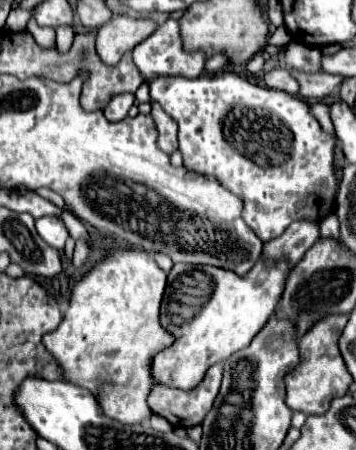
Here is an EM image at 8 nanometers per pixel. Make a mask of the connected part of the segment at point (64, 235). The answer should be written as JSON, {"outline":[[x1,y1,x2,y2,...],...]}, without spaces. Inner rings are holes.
{"outline":[[40,217,38,219,38,229,42,229,42,239,50,247,54,247,58,251,64,249,64,243,68,239,68,229,64,227,60,217]]}

